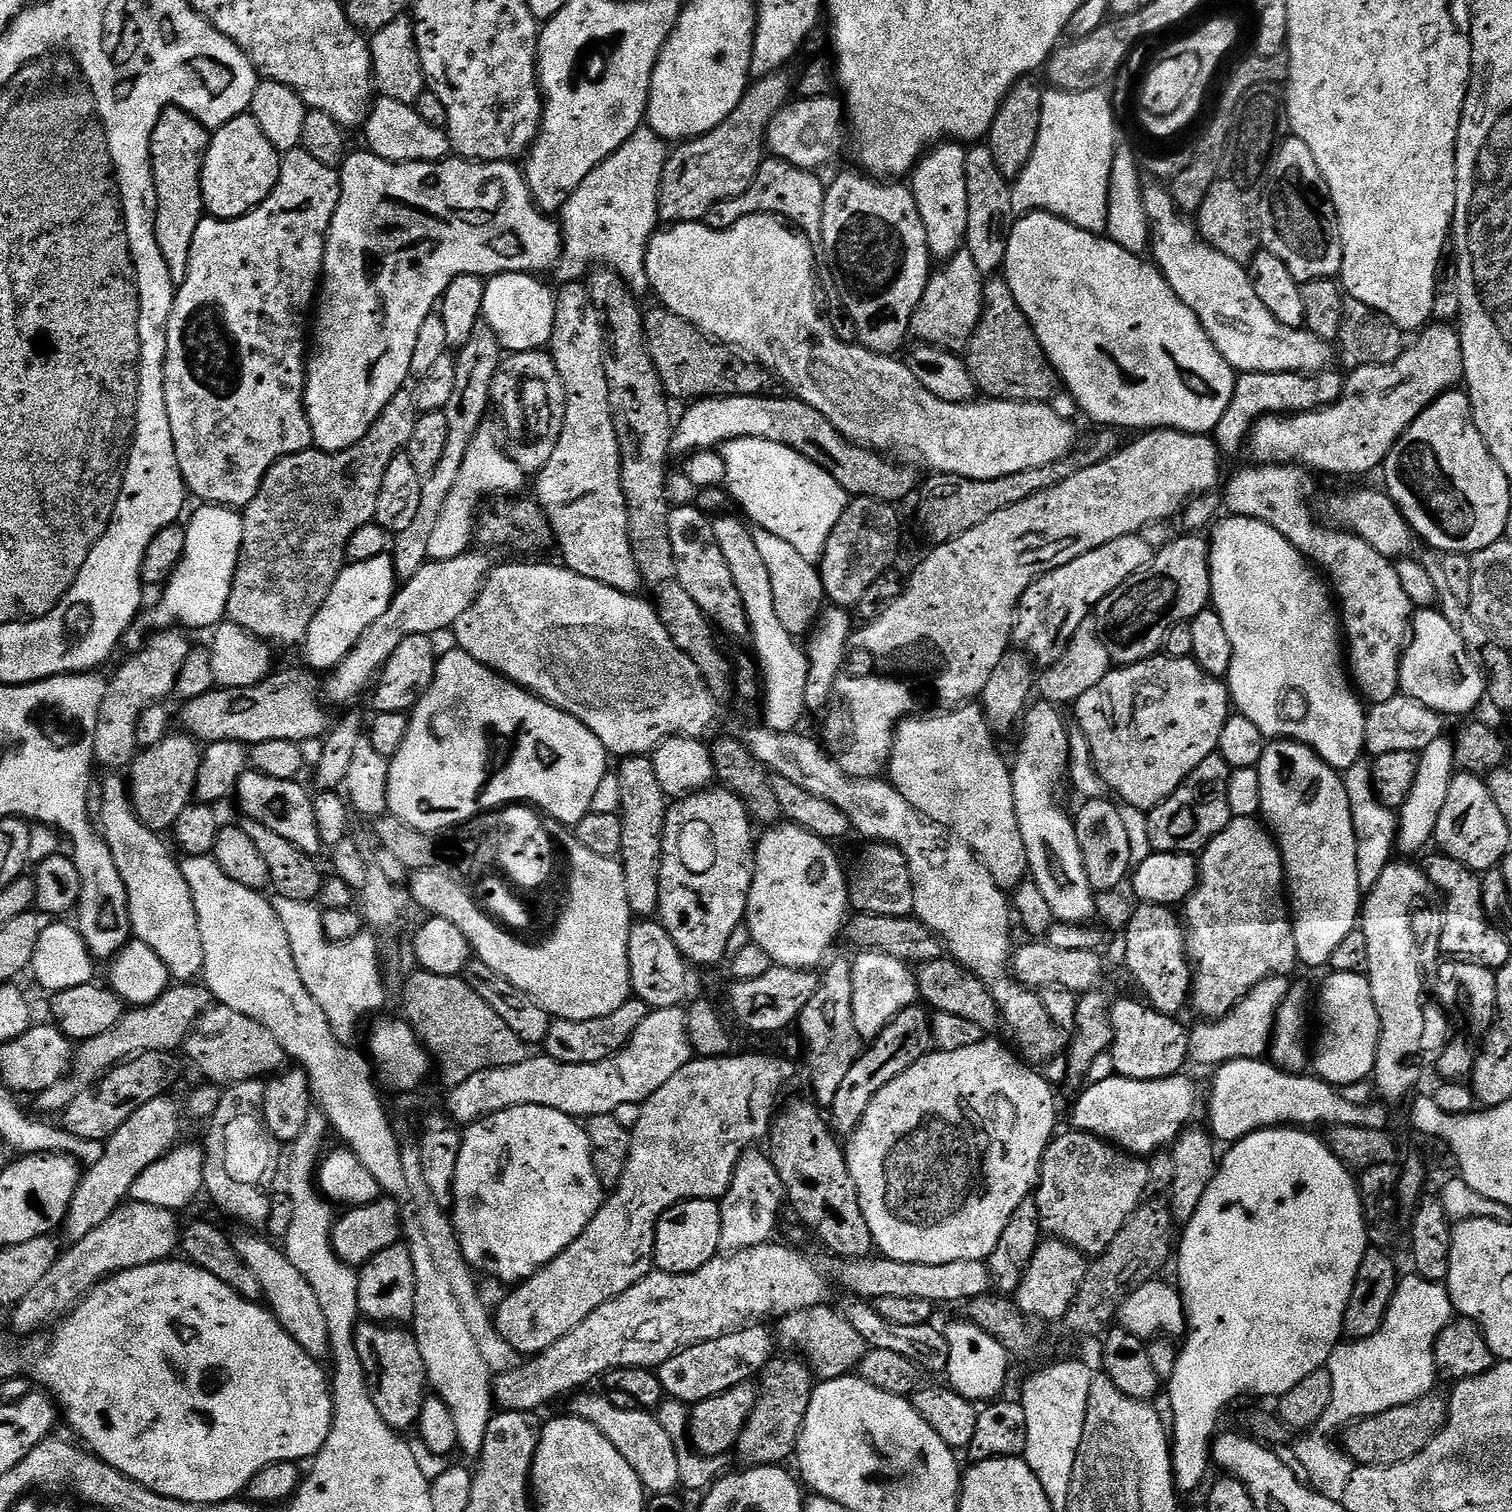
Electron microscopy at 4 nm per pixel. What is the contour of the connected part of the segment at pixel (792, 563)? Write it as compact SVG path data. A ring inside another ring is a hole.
M757 531L755 537L758 551L762 554L762 562L766 562L766 570L770 570L774 610L783 628L790 630L790 634L797 638L807 637L826 604L819 567L813 561L802 558L802 554L798 554L794 546L782 542L782 538L774 538L774 534Z

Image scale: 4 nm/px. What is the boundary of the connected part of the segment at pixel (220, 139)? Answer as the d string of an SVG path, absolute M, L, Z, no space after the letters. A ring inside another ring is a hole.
M250 114L236 116L211 133L204 169L200 175L204 210L217 220L237 220L257 208L274 190L280 177L281 153L262 134L262 126Z

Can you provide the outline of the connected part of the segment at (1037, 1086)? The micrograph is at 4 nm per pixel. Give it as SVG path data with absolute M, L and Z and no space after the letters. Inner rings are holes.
M986 1038L978 1042L978 1046L966 1046L962 1050L929 1051L918 1062L914 1062L910 1070L898 1074L894 1082L878 1090L862 1122L847 1141L848 1169L854 1178L858 1202L862 1206L866 1226L870 1226L873 1245L885 1260L922 1266L942 1266L963 1260L987 1261L994 1246L998 1246L998 1238L1002 1238L1002 1230L1006 1230L1006 1222L1010 1222L1010 1214L1014 1214L1014 1210L1018 1210L1018 1206L1022 1206L1022 1202L1033 1195L1040 1179L1040 1163L1044 1160L1044 1151L1052 1143L1057 1131L1056 1096L1052 1093L1054 1088L1041 1073L1041 1077L1036 1073L1039 1071L1035 1067L1025 1063L1015 1051L1007 1052L998 1041L992 1039L996 1038Z

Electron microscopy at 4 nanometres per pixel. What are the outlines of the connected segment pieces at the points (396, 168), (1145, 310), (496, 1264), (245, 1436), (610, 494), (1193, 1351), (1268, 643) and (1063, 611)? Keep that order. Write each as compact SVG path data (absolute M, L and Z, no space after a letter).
M371 150L353 151L345 159L340 173L340 201L328 227L328 241L324 255L324 274L318 289L318 299L314 304L314 323L310 328L310 351L306 356L306 371L304 374L304 409L310 422L312 442L322 452L341 452L354 446L374 426L374 422L386 410L386 402L394 398L405 387L404 384L412 376L412 359L414 345L418 343L418 330L422 330L422 322L433 315L438 301L445 290L459 276L478 276L491 278L501 272L527 272L541 274L555 269L560 262L562 251L562 229L551 215L537 208L532 200L528 184L524 181L524 173L515 163L499 160L466 160L449 158L438 162L406 162L395 164L383 160Z
M1029 212L1021 215L1013 223L1012 233L1006 246L1002 276L1007 280L1022 314L1026 314L1042 350L1047 354L1048 361L1052 363L1052 369L1062 381L1063 387L1064 384L1068 387L1065 388L1067 395L1076 399L1077 409L1081 413L1085 412L1096 423L1096 426L1103 426L1108 430L1172 428L1176 432L1215 433L1218 422L1222 422L1222 414L1226 414L1226 406L1230 406L1234 398L1234 386L1238 373L1230 366L1230 362L1226 362L1226 358L1222 358L1222 354L1218 354L1214 342L1206 334L1194 310L1190 310L1190 306L1186 306L1186 302L1182 302L1178 294L1170 290L1166 278L1151 259L1130 254L1130 250L1122 250L1122 246L1118 246L1103 235L1082 230L1077 224L1059 220L1057 216L1051 216L1049 212Z
M514 1106L492 1116L483 1116L473 1124L463 1129L460 1141L460 1157L458 1158L458 1170L456 1171L456 1190L454 1193L454 1225L456 1238L460 1243L460 1250L469 1267L477 1273L485 1272L496 1280L501 1280L507 1286L515 1286L525 1280L529 1280L534 1273L553 1260L590 1226L594 1214L598 1214L602 1203L602 1189L600 1179L594 1170L592 1161L592 1147L588 1137L588 1129L575 1116L567 1116L558 1110L550 1110L546 1106Z
M176 1259L159 1260L153 1264L131 1268L125 1272L117 1272L92 1288L88 1295L55 1325L54 1331L56 1333L53 1334L52 1341L32 1360L32 1376L40 1383L37 1385L52 1397L57 1409L62 1413L63 1419L65 1416L68 1419L69 1426L85 1440L83 1443L100 1459L106 1461L110 1466L114 1466L114 1470L126 1474L126 1478L130 1478L150 1490L154 1490L154 1494L162 1494L166 1498L176 1498L178 1502L218 1504L227 1500L237 1499L247 1489L250 1478L254 1478L254 1474L258 1474L258 1470L266 1470L266 1466L277 1464L278 1462L308 1462L320 1453L326 1438L330 1434L330 1426L332 1425L332 1390L329 1377L326 1375L326 1372L324 1376L323 1370L320 1369L321 1361L317 1357L306 1354L306 1350L302 1350L302 1346L298 1346L298 1342L294 1342L294 1338L290 1338L290 1334L286 1334L284 1327L276 1321L275 1316L272 1315L267 1307L251 1300L243 1300L238 1294L234 1294L234 1290L230 1290L230 1286L226 1286L226 1282L218 1282L218 1278L214 1278L214 1274L202 1270L187 1259Z
M583 283L566 284L559 290L561 292L555 293L556 317L550 355L562 378L568 405L562 422L562 434L558 438L558 446L554 446L554 454L550 454L550 462L535 477L534 499L543 508L550 522L558 548L560 544L560 552L564 555L563 567L574 574L582 574L582 578L594 578L594 582L602 582L619 592L636 594L641 591L642 581L638 566L634 562L634 550L630 546L628 533L628 507L620 477L618 434L614 434L610 386L606 382L604 365L604 327L600 325L598 310L594 310L594 302Z
M1281 1126L1278 1128L1262 1128L1258 1132L1250 1133L1246 1138L1236 1141L1227 1149L1228 1152L1223 1153L1222 1163L1217 1167L1216 1177L1210 1182L1210 1186L1206 1190L1206 1194L1202 1198L1202 1202L1198 1206L1198 1210L1194 1214L1194 1218L1183 1229L1184 1237L1178 1240L1178 1259L1175 1261L1176 1272L1180 1275L1180 1284L1178 1283L1178 1291L1181 1299L1184 1300L1184 1318L1186 1321L1186 1335L1183 1337L1184 1349L1179 1349L1176 1365L1174 1366L1174 1374L1166 1381L1166 1392L1168 1388L1168 1404L1172 1407L1172 1424L1170 1420L1170 1447L1172 1450L1172 1473L1176 1479L1176 1487L1181 1493L1192 1492L1204 1480L1204 1475L1210 1469L1210 1449L1214 1443L1214 1437L1217 1435L1216 1419L1220 1416L1220 1411L1227 1406L1231 1400L1236 1400L1239 1396L1273 1396L1279 1398L1285 1396L1290 1390L1294 1390L1294 1386L1298 1386L1298 1382L1302 1382L1302 1378L1307 1378L1309 1374L1321 1371L1327 1365L1328 1360L1332 1356L1332 1351L1336 1349L1337 1344L1341 1343L1344 1336L1344 1315L1346 1314L1346 1306L1350 1302L1350 1294L1354 1290L1354 1282L1358 1278L1358 1266L1362 1266L1362 1258L1370 1250L1368 1243L1368 1226L1364 1223L1364 1211L1362 1210L1362 1202L1360 1201L1360 1190L1357 1181L1354 1179L1353 1173L1348 1169L1340 1159L1332 1152L1331 1147L1327 1143L1324 1144L1316 1137L1317 1133L1312 1130L1301 1130L1296 1126Z
M1229 515L1227 519L1224 521L1221 519L1211 529L1213 532L1212 536L1210 535L1212 554L1210 558L1210 566L1212 567L1210 604L1222 618L1222 626L1226 626L1226 635L1230 638L1230 646L1232 647L1232 661L1226 677L1231 703L1234 705L1235 711L1241 716L1250 718L1250 722L1254 722L1254 726L1258 726L1258 730L1262 730L1262 734L1269 741L1296 740L1308 748L1313 748L1331 768L1347 770L1365 755L1364 739L1366 738L1368 718L1365 705L1362 703L1361 697L1350 679L1349 669L1346 667L1346 648L1342 643L1342 621L1338 615L1337 605L1334 603L1333 593L1330 591L1329 585L1318 575L1317 569L1305 560L1303 554L1289 540L1282 538L1282 534L1278 534L1278 530L1266 526L1266 522L1245 516Z
M1140 534L1123 536L1040 576L1028 587L1026 594L1022 594L1020 607L1016 609L1016 625L1012 628L1015 647L1031 657L1037 665L1047 666L1058 662L1078 626L1093 615L1102 598L1118 590L1126 578L1149 568L1153 555L1151 546L1143 541Z

